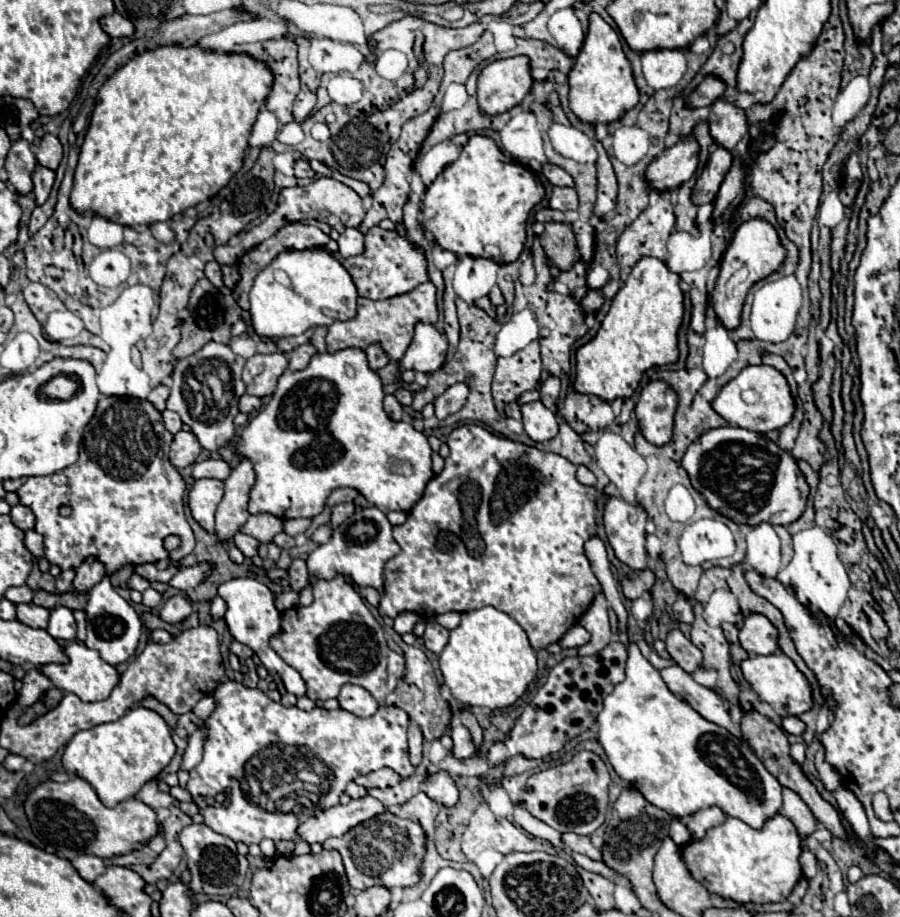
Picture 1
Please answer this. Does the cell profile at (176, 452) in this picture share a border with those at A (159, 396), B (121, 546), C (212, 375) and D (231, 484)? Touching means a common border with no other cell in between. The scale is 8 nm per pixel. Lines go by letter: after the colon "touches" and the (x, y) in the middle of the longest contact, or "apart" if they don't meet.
A: apart
B: touches (173, 465)
C: touches (198, 441)
D: apart

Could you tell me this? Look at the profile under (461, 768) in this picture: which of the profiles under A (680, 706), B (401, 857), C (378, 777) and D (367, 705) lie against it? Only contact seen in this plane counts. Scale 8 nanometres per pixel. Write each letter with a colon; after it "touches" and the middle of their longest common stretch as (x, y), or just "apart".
A: touches (616, 684)
B: apart
C: apart
D: apart

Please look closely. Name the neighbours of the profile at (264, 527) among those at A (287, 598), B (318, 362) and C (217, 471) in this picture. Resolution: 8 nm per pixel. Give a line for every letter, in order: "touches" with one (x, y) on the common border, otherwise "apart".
A: apart
B: touches (268, 512)
C: apart

